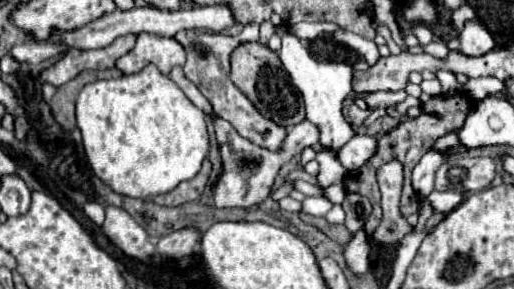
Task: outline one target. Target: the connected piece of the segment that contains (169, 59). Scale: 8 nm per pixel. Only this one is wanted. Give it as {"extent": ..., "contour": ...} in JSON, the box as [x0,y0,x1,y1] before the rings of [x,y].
{"extent":[116,34,186,74],"contour":[[[138,34],[136,46],[126,56],[116,60],[116,68],[124,74],[134,74],[146,64],[156,64],[162,74],[168,74],[174,66],[182,66],[184,62],[186,52],[174,38]]]}

